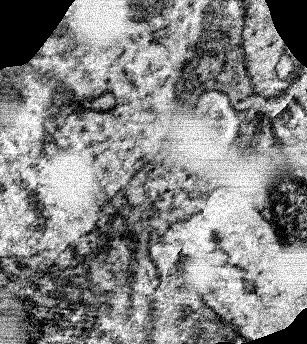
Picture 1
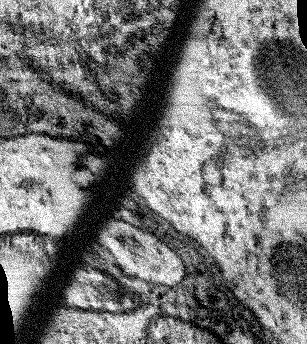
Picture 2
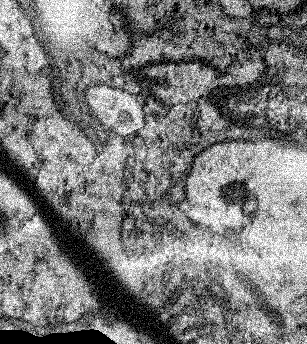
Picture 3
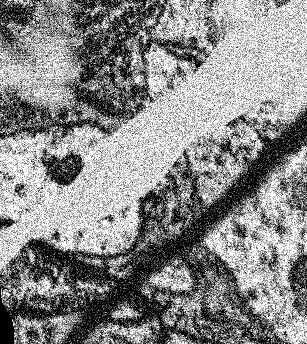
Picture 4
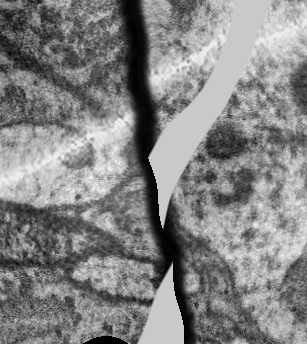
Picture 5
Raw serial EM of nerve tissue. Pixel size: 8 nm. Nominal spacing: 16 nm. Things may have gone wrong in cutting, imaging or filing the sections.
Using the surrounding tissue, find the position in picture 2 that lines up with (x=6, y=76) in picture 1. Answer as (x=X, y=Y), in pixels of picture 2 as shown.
(x=306, y=113)

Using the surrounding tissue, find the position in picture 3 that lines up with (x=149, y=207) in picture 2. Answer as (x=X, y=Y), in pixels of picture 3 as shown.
(x=96, y=147)

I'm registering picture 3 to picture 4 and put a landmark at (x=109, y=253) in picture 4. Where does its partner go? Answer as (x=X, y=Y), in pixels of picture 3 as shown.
(x=222, y=145)

